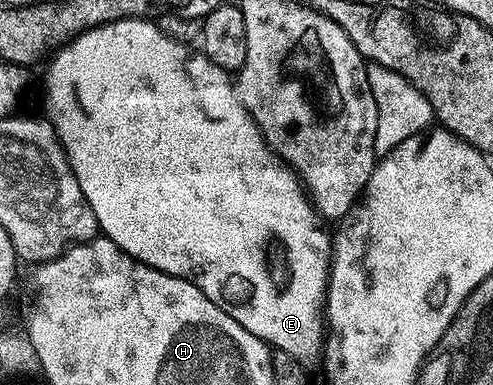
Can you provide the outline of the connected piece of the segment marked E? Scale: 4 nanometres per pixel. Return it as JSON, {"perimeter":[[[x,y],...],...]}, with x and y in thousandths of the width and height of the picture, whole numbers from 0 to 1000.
{"perimeter":[[[247,47],[217,65],[195,68],[152,96],[140,117],[128,119],[108,140],[93,190],[93,252],[101,260],[97,312],[110,327],[122,361],[138,423],[195,558],[205,613],[219,618],[272,675],[300,694],[316,694],[351,719],[387,730],[446,808],[471,818],[495,860],[511,860],[527,883],[566,917],[588,917],[596,935],[615,943],[647,935],[657,906],[657,795],[661,743],[669,735],[667,655],[653,657],[653,595],[645,587],[647,556],[602,449],[570,416],[535,361],[527,330],[511,299],[491,275],[479,221],[467,213],[469,192],[438,164],[422,156],[416,138],[369,117],[357,101],[341,101],[333,81],[304,49]]]}

